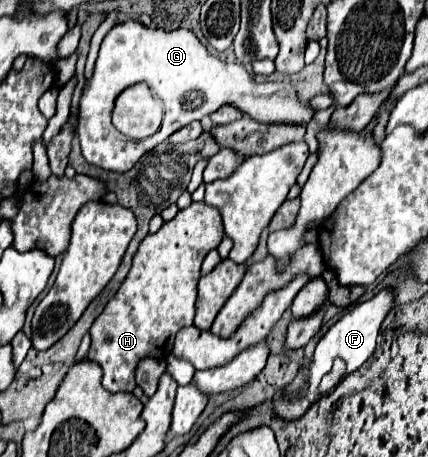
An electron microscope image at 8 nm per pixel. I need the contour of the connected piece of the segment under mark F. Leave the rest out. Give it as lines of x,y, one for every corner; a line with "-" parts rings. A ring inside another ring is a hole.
385,286
377,296
373,296
371,300
367,302
361,302
357,304
349,314
345,314
337,324
333,324
327,334
321,338
321,342
317,344
315,348
315,354
313,354
313,362
309,366
309,388
307,392
301,396
301,398
295,398
293,402
283,402
277,396
273,396
273,402
275,402
275,412
279,418
285,418
285,420
295,420
299,416
305,414
305,410
311,406
313,400
317,400
323,392
321,392
321,382
323,382
323,376
327,372
333,370
333,364
337,358
345,360
345,374
361,368
375,352
377,348
377,336
379,336
379,330
381,330
381,324
383,320
387,318
387,314
393,310
393,302
395,302
395,288
393,286

